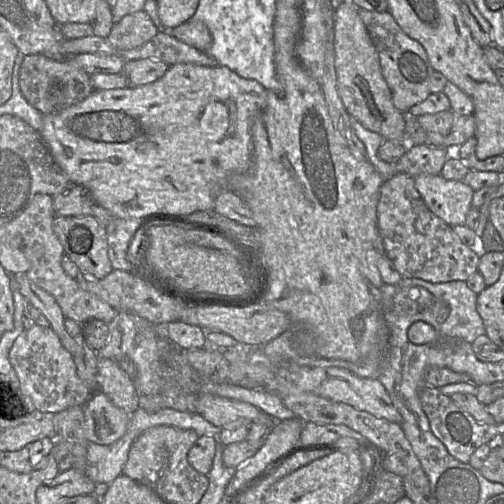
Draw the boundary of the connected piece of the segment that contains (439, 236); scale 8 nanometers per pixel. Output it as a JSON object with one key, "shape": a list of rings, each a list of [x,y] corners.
{"shape":[[[398,173],[384,181],[377,216],[385,255],[403,278],[418,278],[430,283],[466,282],[478,272],[480,249],[464,245],[452,227],[427,208],[415,187],[414,177]]]}

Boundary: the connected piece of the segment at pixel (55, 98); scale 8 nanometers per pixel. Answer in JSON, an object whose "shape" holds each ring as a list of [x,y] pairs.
{"shape":[[[45,54],[24,56],[19,72],[19,87],[25,99],[42,115],[58,113],[83,101],[95,91],[90,74],[70,65],[66,59],[55,60]]]}

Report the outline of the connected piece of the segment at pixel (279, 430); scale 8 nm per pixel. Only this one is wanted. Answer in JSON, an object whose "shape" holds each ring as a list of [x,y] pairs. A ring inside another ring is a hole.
{"shape":[[[298,417],[277,421],[264,445],[235,469],[225,489],[225,498],[263,470],[275,458],[299,444],[303,424]]]}

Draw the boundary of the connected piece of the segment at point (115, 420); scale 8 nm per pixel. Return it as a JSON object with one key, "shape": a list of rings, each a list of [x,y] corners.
{"shape":[[[101,391],[93,392],[84,405],[85,435],[89,442],[110,445],[122,438],[130,414],[115,406]]]}

